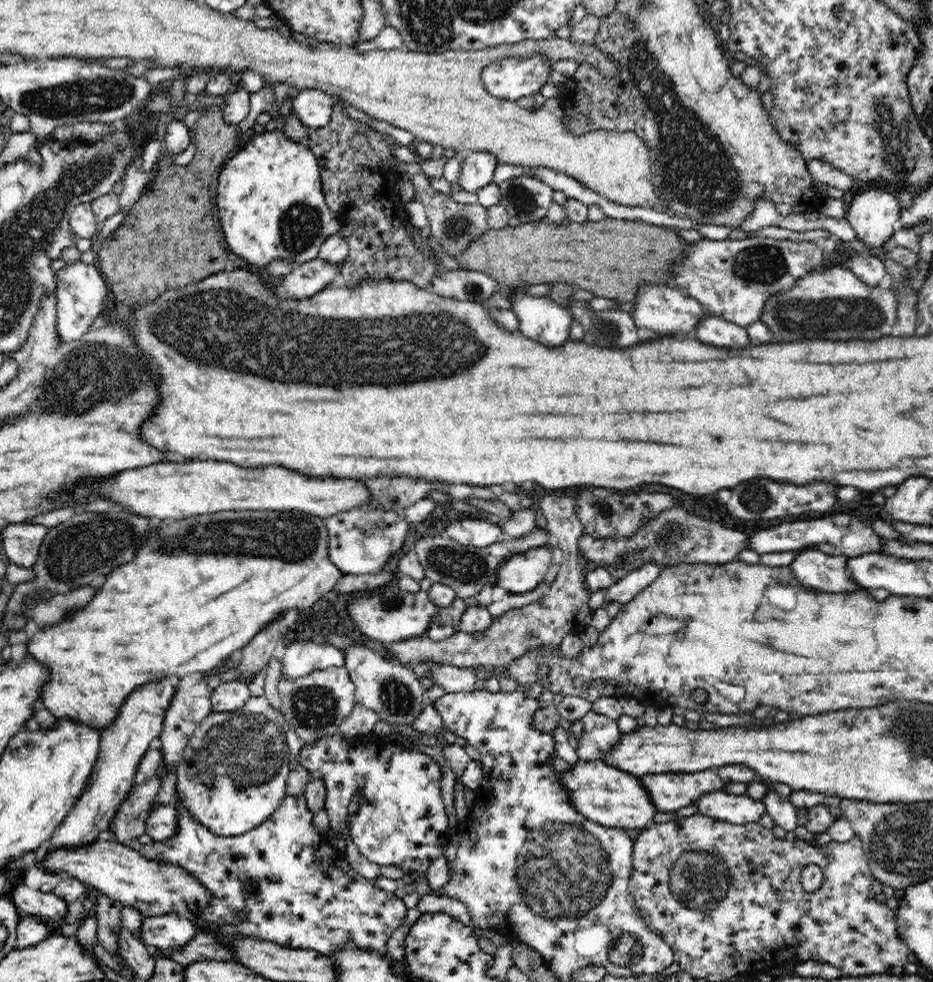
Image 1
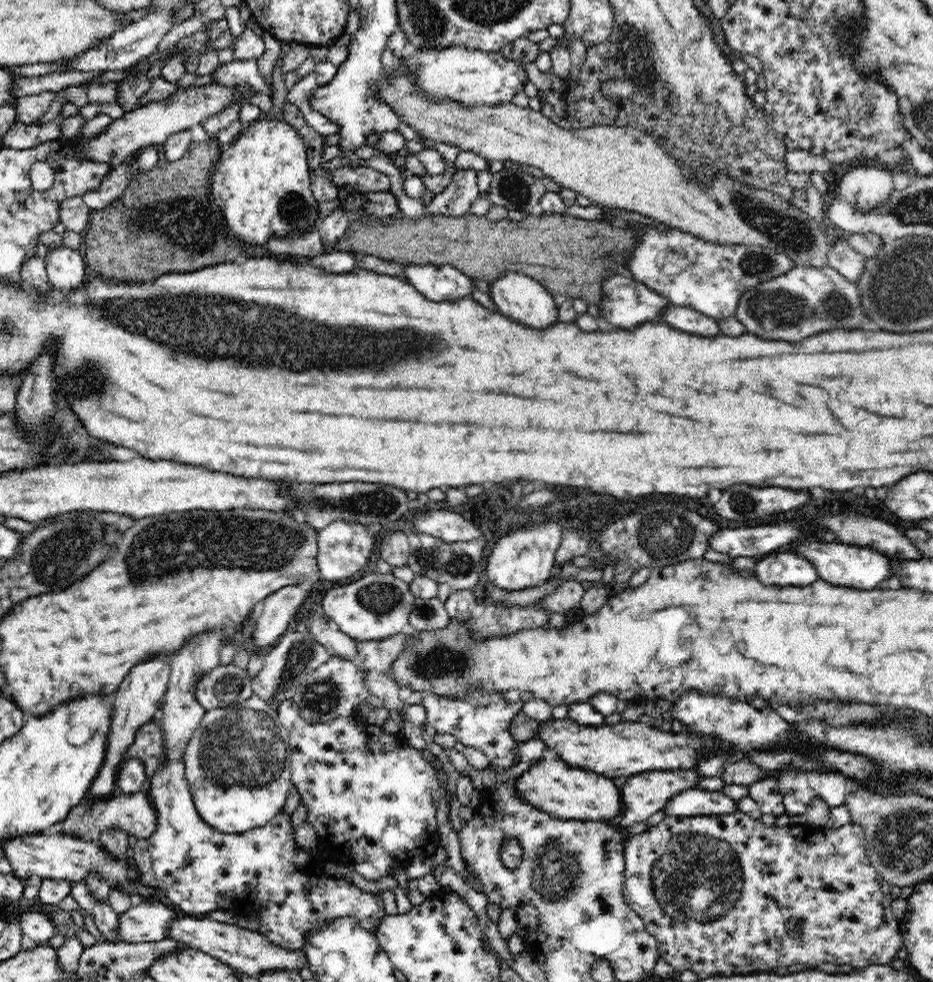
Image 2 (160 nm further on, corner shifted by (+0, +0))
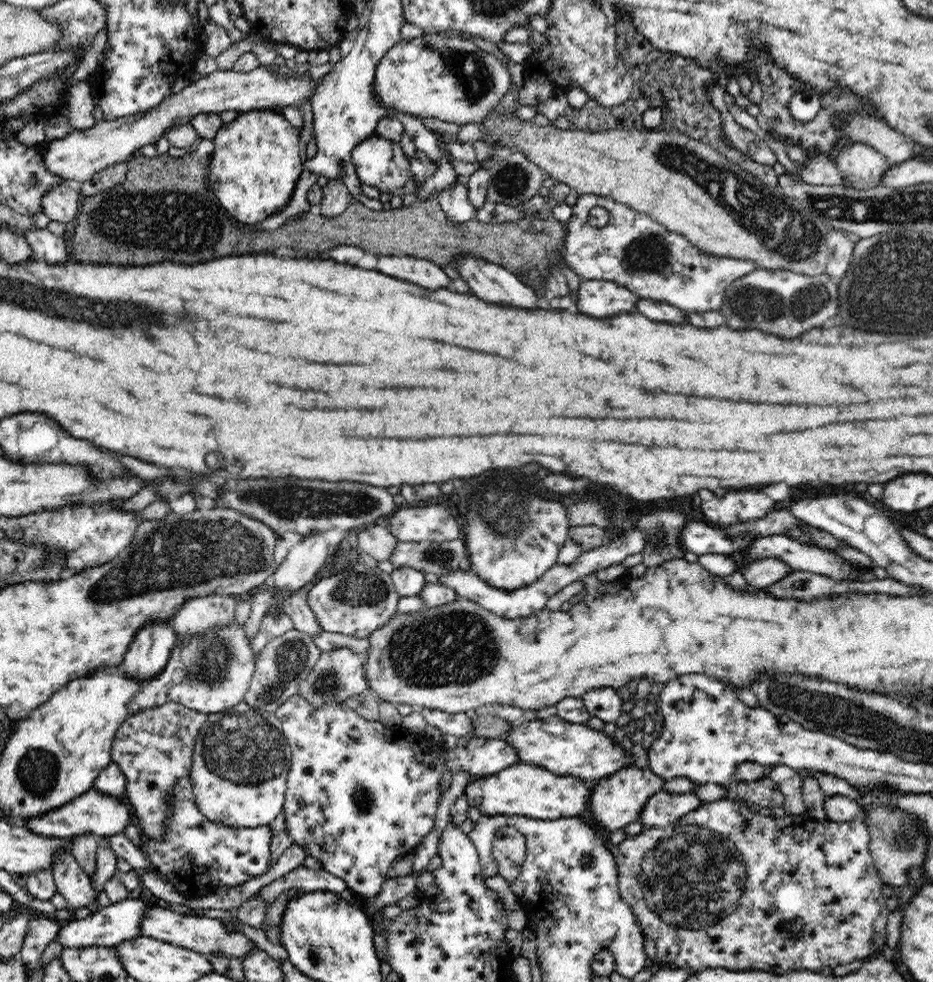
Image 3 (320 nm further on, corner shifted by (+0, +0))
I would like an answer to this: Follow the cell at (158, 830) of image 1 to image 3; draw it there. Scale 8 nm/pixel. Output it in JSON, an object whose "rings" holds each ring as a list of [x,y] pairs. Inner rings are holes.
{"rings":[[[92,788],[56,810],[27,818],[25,827],[43,837],[69,838],[86,833],[107,837],[122,833],[123,828],[130,823],[135,824],[133,812],[122,796],[110,796]]]}

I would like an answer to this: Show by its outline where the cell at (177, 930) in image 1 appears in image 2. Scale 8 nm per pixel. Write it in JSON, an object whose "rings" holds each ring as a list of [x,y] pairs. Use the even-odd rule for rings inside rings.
{"rings":[[[143,900],[141,904],[118,915],[120,943],[158,942],[168,936],[167,926],[176,914],[164,904]]]}

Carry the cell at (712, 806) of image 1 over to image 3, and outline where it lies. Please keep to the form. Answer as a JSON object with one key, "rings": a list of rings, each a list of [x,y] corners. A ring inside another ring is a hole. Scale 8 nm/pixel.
{"rings":[[[662,790],[650,796],[647,803],[644,803],[638,822],[644,829],[666,828],[687,812],[696,810],[702,803],[704,803],[703,800],[693,792],[672,794]]]}

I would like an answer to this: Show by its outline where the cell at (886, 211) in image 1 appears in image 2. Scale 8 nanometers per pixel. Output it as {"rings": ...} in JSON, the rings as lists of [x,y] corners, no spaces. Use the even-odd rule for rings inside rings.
{"rings":[[[878,165],[854,166],[840,178],[840,195],[857,210],[870,212],[892,194],[893,177],[890,168]]]}

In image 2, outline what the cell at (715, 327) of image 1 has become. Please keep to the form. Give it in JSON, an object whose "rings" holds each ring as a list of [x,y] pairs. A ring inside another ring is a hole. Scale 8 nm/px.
{"rings":[[[670,305],[663,310],[661,318],[667,325],[687,333],[702,336],[722,334],[718,328],[718,320],[690,307]]]}

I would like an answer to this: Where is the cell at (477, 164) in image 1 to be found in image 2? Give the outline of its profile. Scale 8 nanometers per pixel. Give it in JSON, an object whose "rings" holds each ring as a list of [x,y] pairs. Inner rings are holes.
{"rings":[[[456,170],[448,187],[428,204],[426,215],[442,214],[464,219],[470,214],[471,206],[479,194],[478,171]]]}

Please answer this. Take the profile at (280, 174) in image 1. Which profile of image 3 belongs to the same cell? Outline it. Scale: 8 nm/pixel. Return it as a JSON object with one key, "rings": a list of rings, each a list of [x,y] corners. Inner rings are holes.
{"rings":[[[277,109],[251,110],[224,123],[214,135],[210,186],[220,204],[236,220],[258,227],[268,216],[284,210],[304,163],[300,158],[300,128],[293,126]]]}

